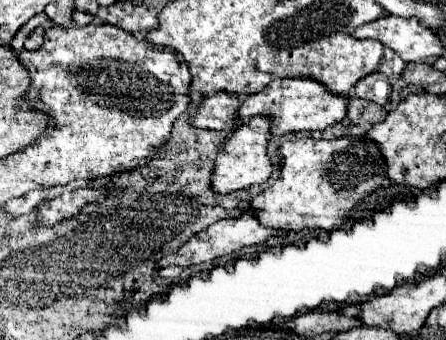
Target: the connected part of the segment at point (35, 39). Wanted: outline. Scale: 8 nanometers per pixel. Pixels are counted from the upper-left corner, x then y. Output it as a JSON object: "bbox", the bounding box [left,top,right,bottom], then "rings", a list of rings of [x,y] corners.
{"bbox":[25,28,43,50],"rings":[[[35,28],[29,36],[27,36],[27,40],[25,40],[25,50],[37,50],[37,48],[41,48],[43,46],[43,28]]]}

